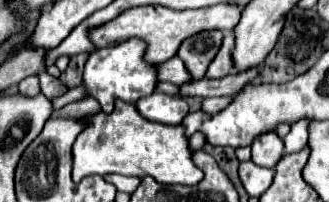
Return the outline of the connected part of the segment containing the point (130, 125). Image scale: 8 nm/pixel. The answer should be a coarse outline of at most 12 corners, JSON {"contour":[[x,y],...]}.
{"contour":[[115,100],[81,118],[73,180],[197,184],[183,126]]}

